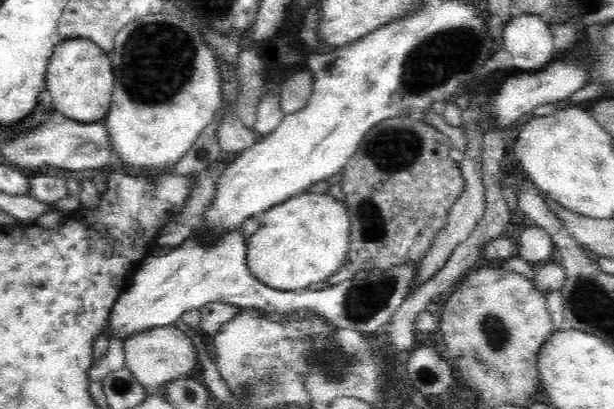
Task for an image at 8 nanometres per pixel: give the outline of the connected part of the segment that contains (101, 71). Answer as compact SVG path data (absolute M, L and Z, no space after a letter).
M57 39L49 58L45 86L53 97L55 112L81 123L105 119L112 106L114 72L108 53L89 39Z

